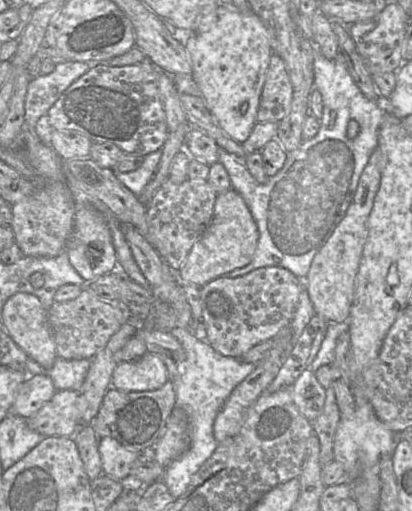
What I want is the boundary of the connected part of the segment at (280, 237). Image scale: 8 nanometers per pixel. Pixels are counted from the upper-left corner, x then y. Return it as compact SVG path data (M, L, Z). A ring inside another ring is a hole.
M316 46L313 71L314 88L320 92L323 102L320 128L313 138L303 140L297 149L287 153L284 166L274 176L260 184L249 173L245 161L236 161L227 151L219 149L218 162L224 166L229 175L231 188L245 201L259 232L257 248L250 263L223 277L236 278L262 267L281 267L298 279L305 279L314 256L344 218L356 192L360 176L373 151L378 147L378 132L384 116L384 103L369 100L361 93L342 57L329 60ZM350 121L356 121L359 125L359 133L354 139L347 137L347 125Z

